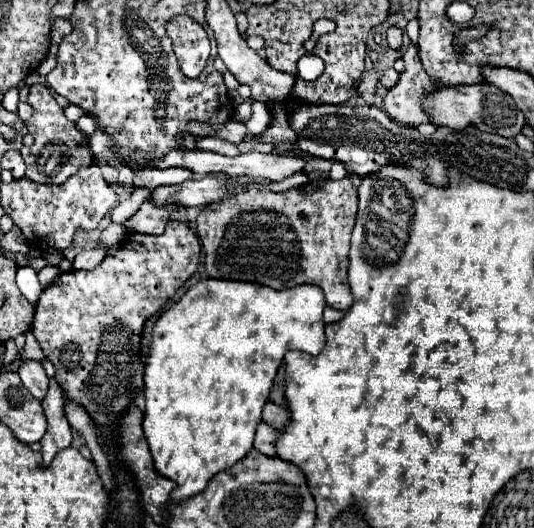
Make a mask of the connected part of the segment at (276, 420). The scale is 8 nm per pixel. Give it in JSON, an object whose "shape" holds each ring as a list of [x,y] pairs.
{"shape":[[[267,402],[265,408],[263,408],[263,420],[273,426],[273,428],[285,428],[291,420],[291,414],[289,414],[289,408],[287,406],[279,406],[279,404],[273,404],[273,402]]]}

